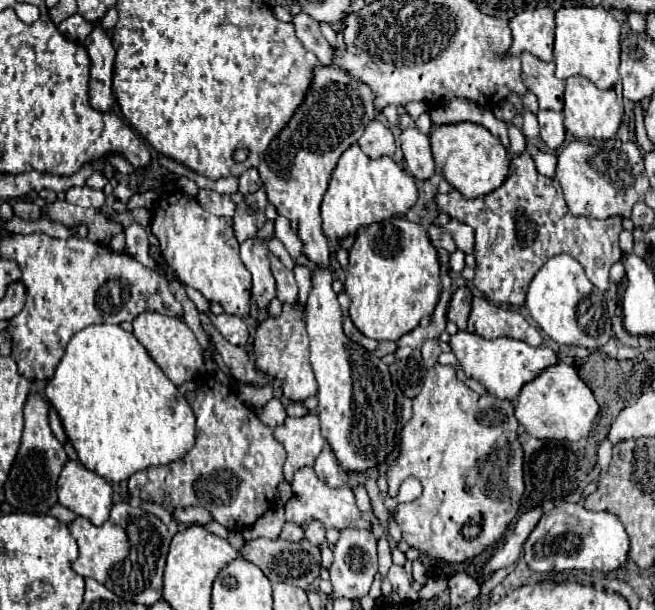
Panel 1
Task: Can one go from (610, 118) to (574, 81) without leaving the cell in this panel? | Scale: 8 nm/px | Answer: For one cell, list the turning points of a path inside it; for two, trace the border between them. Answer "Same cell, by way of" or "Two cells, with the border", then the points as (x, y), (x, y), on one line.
Same cell, by way of (584, 96)

